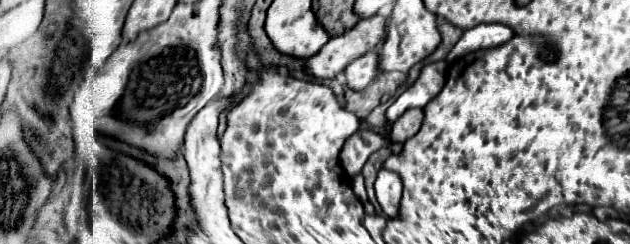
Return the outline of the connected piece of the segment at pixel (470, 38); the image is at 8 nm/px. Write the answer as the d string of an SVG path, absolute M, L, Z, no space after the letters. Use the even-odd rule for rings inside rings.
M479 24L471 30L465 30L461 40L453 46L453 50L447 54L447 62L453 62L455 58L461 58L465 54L483 50L483 48L497 48L505 44L505 30L503 24Z

